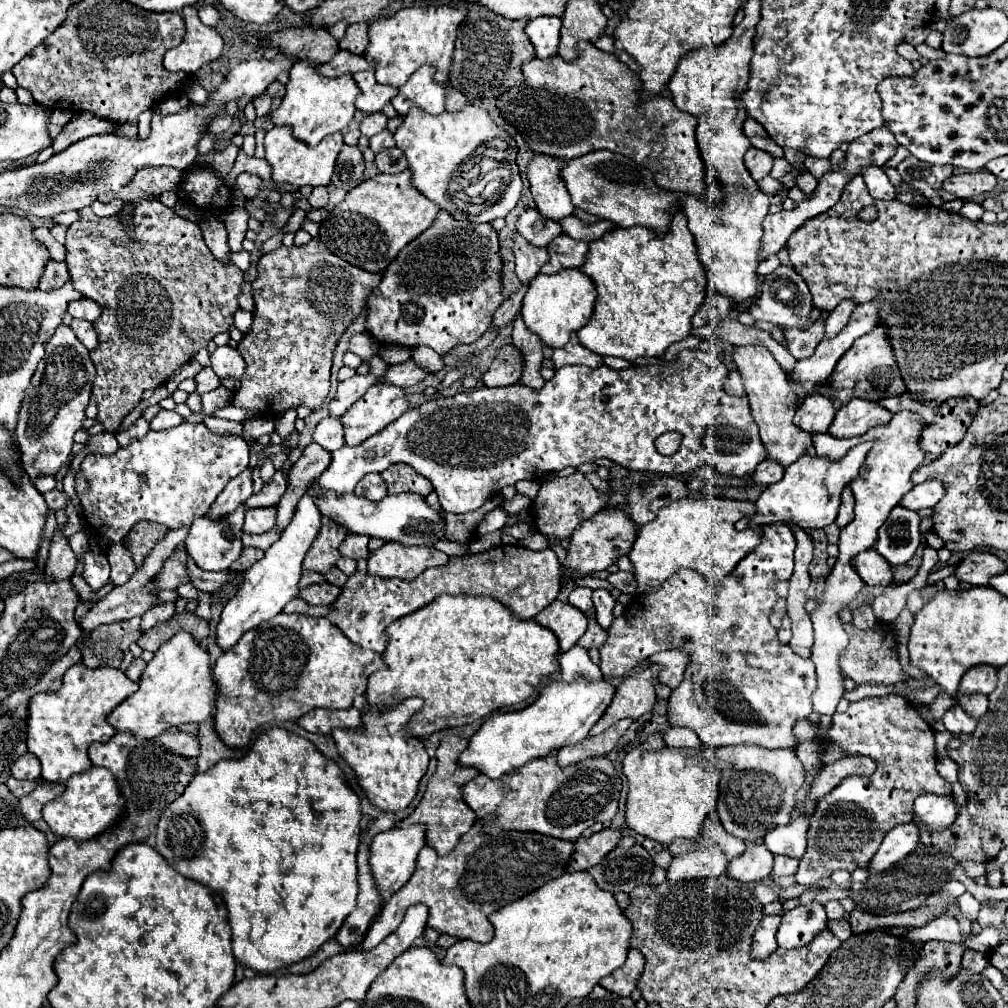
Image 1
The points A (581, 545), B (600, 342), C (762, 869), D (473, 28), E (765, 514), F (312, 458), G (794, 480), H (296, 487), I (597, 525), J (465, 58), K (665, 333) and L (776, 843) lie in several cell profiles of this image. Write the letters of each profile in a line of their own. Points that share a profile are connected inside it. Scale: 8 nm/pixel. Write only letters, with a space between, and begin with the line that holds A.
A I
B K
C
D J
E G
F H
L

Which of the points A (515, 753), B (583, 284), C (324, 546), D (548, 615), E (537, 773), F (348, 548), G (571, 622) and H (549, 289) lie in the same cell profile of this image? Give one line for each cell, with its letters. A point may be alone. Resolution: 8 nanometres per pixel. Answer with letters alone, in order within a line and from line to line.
A
B H
C
D G
E
F

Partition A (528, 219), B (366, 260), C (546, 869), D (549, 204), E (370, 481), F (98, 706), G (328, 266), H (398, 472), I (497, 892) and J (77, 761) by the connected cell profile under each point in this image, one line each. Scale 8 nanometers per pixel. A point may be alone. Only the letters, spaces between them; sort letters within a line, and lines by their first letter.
A
B
C I
D
E
F J
G
H

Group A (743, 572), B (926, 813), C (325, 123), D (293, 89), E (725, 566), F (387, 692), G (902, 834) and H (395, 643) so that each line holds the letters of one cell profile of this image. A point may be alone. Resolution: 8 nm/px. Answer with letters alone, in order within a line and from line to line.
A
B
C D
E
F H
G

